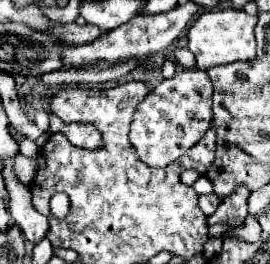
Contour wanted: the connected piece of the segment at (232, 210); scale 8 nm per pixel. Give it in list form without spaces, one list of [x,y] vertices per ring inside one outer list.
[[[236,190],[232,198],[222,198],[218,210],[208,216],[210,236],[222,236],[228,228],[238,228],[248,216],[248,196],[250,190]]]

